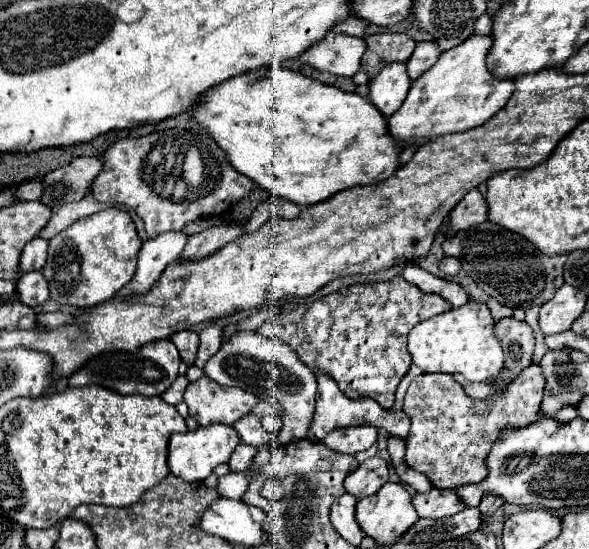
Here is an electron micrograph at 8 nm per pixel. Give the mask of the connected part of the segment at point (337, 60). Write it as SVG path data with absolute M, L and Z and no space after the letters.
M330 31L326 39L310 47L300 57L300 61L316 71L354 77L354 73L360 69L360 59L364 51L366 51L364 39Z

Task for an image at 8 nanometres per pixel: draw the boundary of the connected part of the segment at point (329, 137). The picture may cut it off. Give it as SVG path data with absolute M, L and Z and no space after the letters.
M268 69L264 77L254 81L248 81L246 75L238 75L204 91L194 103L192 119L222 147L228 163L238 173L252 179L272 196L304 207L356 185L380 183L400 165L400 145L390 139L384 115L368 99L290 69Z

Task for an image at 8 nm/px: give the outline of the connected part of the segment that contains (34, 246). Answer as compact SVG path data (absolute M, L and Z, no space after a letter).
M42 237L32 239L32 243L28 243L22 251L22 263L20 263L20 271L28 273L28 271L40 271L44 267L48 259L48 241Z

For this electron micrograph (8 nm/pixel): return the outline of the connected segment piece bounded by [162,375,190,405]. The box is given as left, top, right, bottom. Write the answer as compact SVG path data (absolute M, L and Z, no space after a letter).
M178 375L178 379L162 393L162 399L166 401L166 403L170 403L170 405L178 405L180 401L182 401L182 397L184 397L184 391L186 391L186 385L188 385L190 381L184 377L184 375Z

